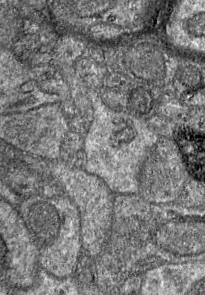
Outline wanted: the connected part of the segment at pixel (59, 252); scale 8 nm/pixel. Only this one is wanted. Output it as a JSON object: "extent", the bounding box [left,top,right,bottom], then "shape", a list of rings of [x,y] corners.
{"extent":[18,194,83,279],"shape":[[[38,194],[23,198],[18,211],[38,247],[39,267],[59,279],[72,277],[78,257],[83,251],[80,214],[73,201],[65,194],[52,198]]]}

